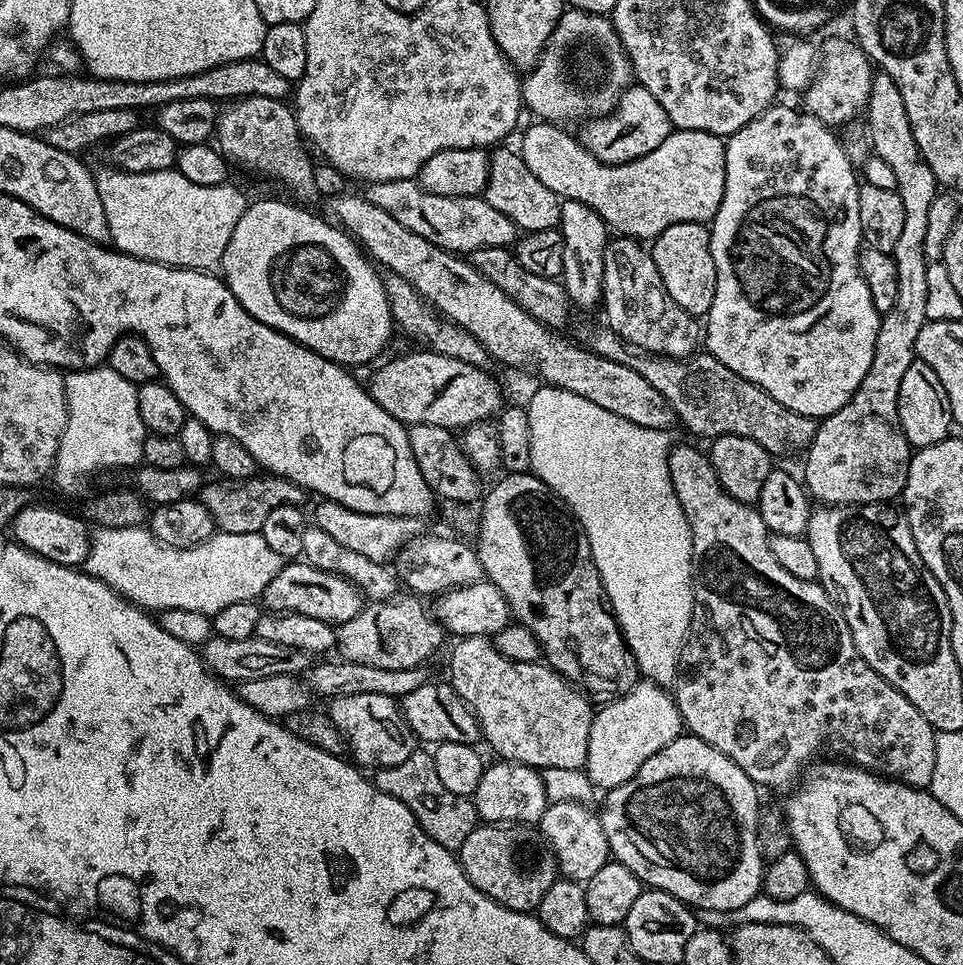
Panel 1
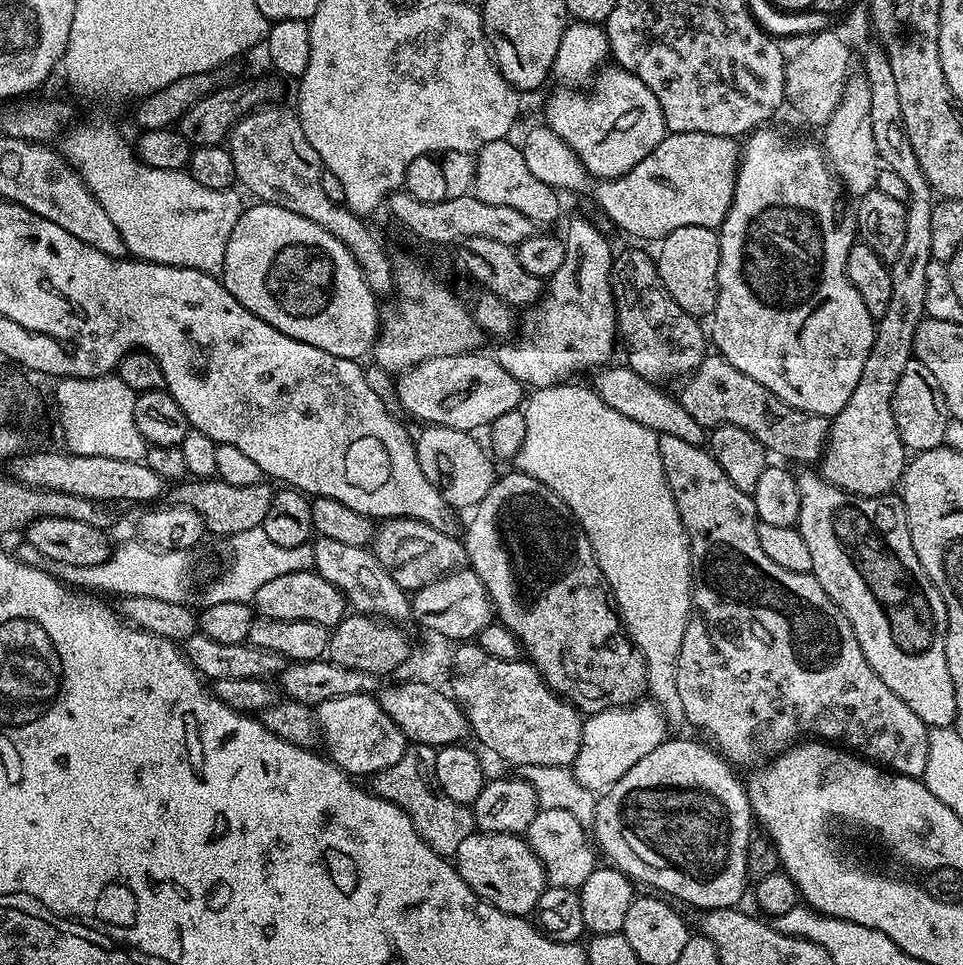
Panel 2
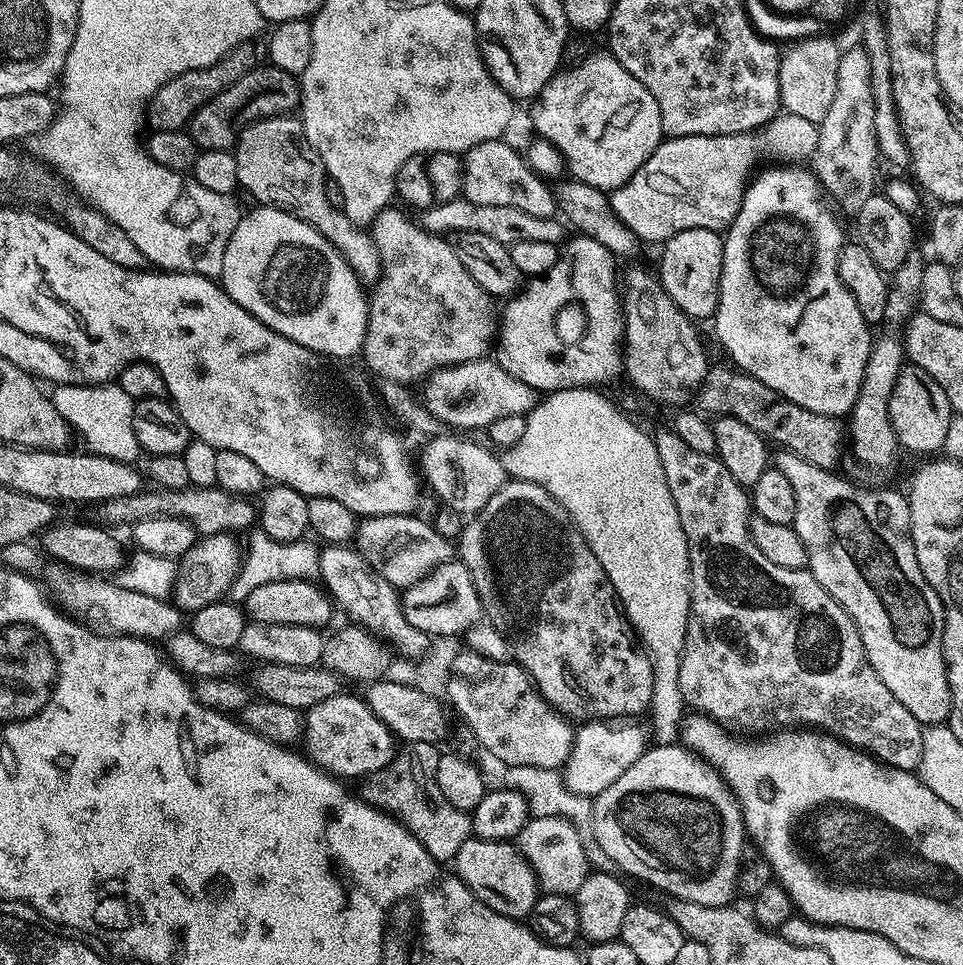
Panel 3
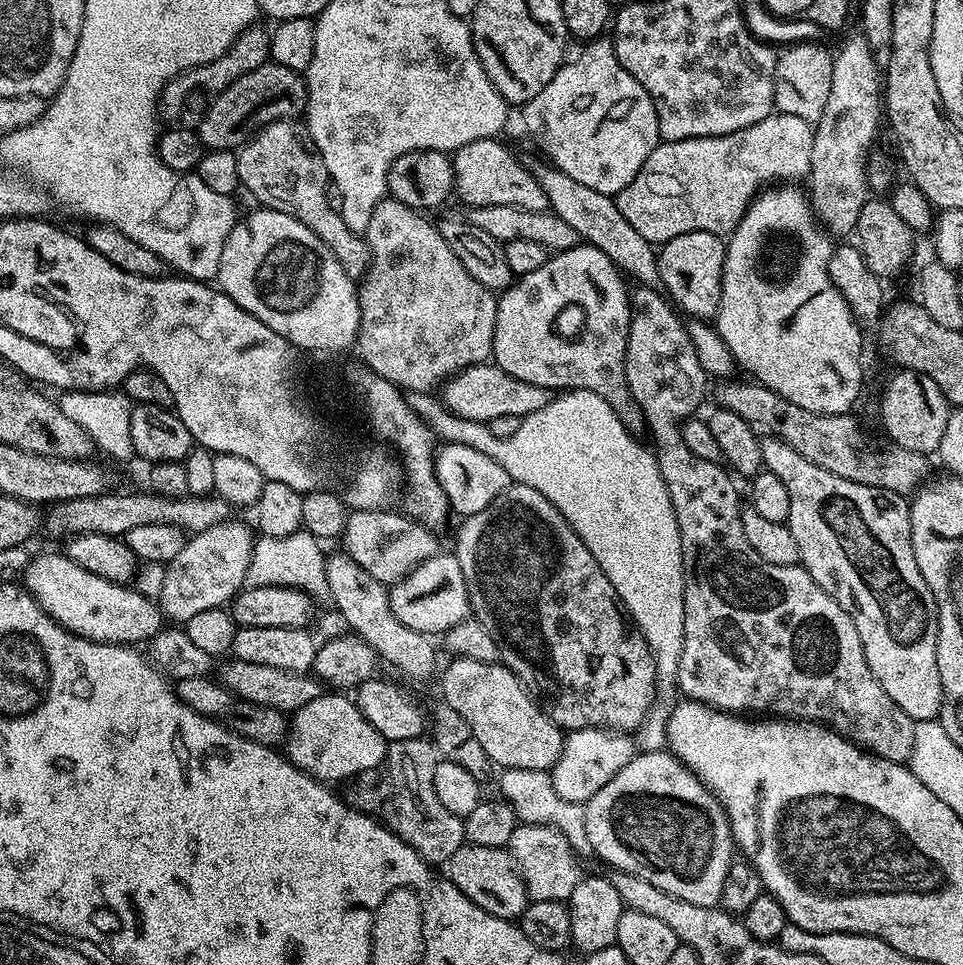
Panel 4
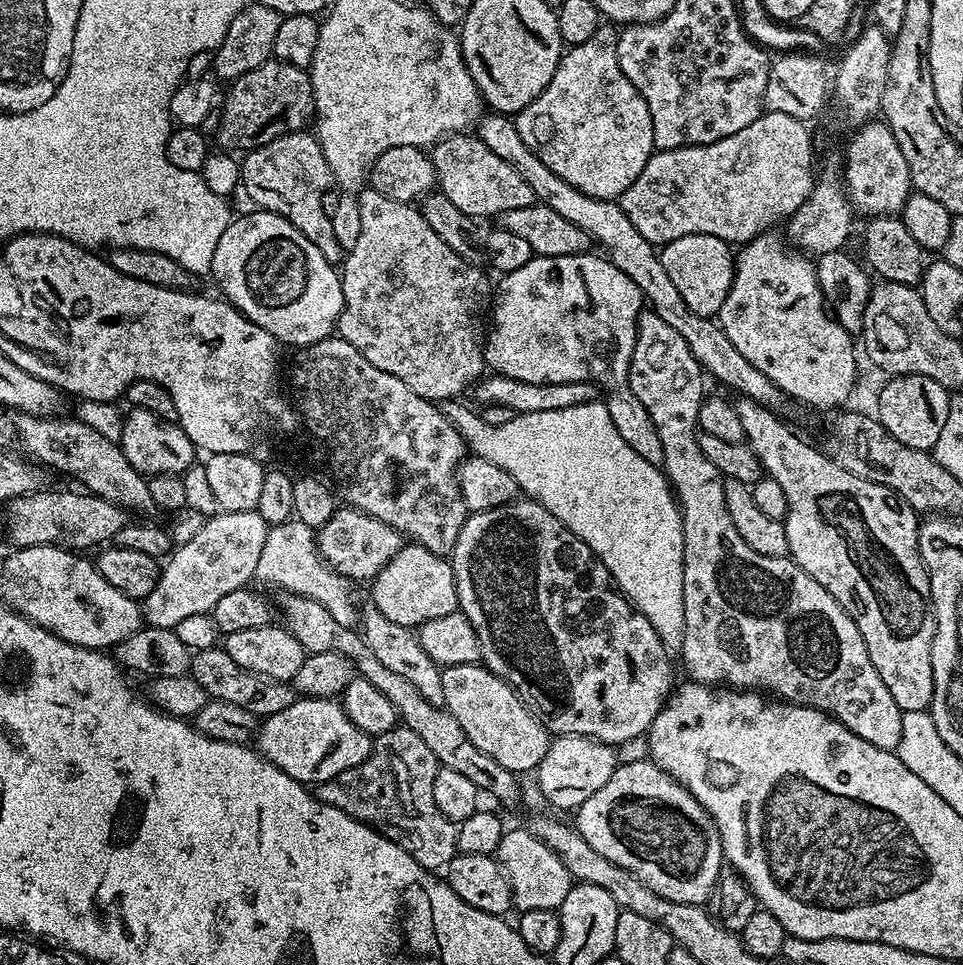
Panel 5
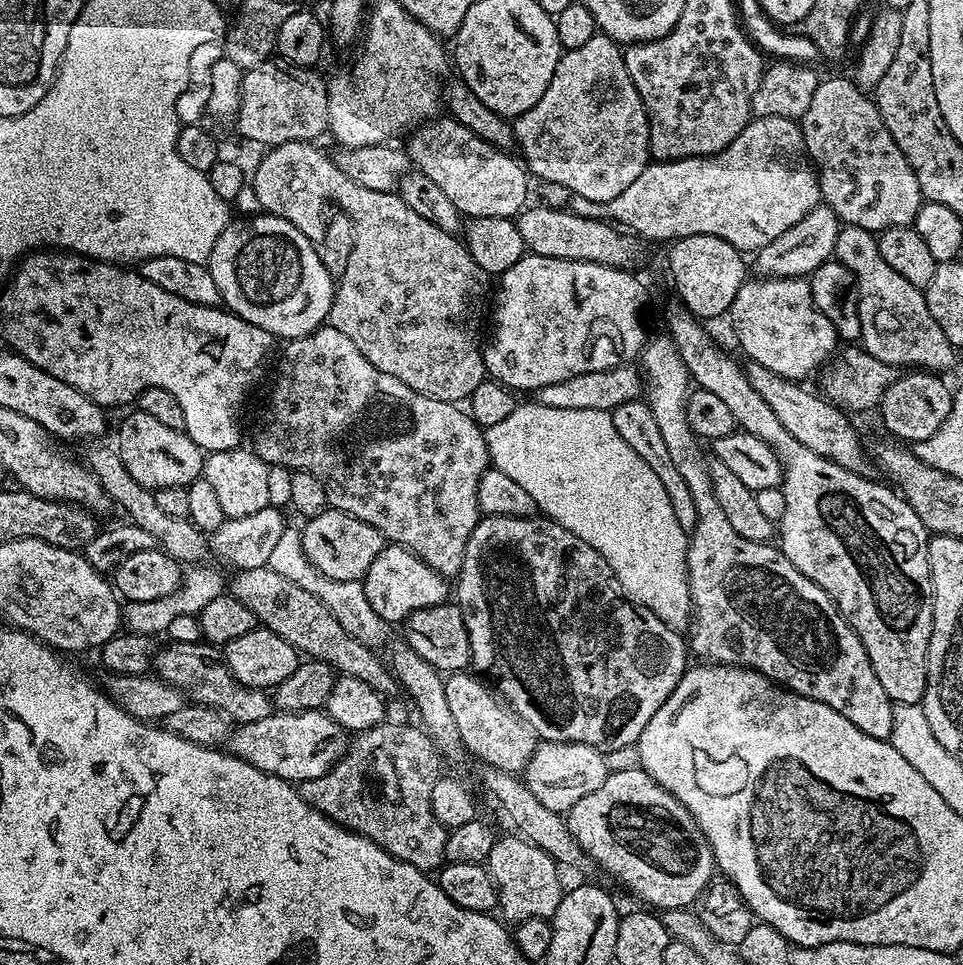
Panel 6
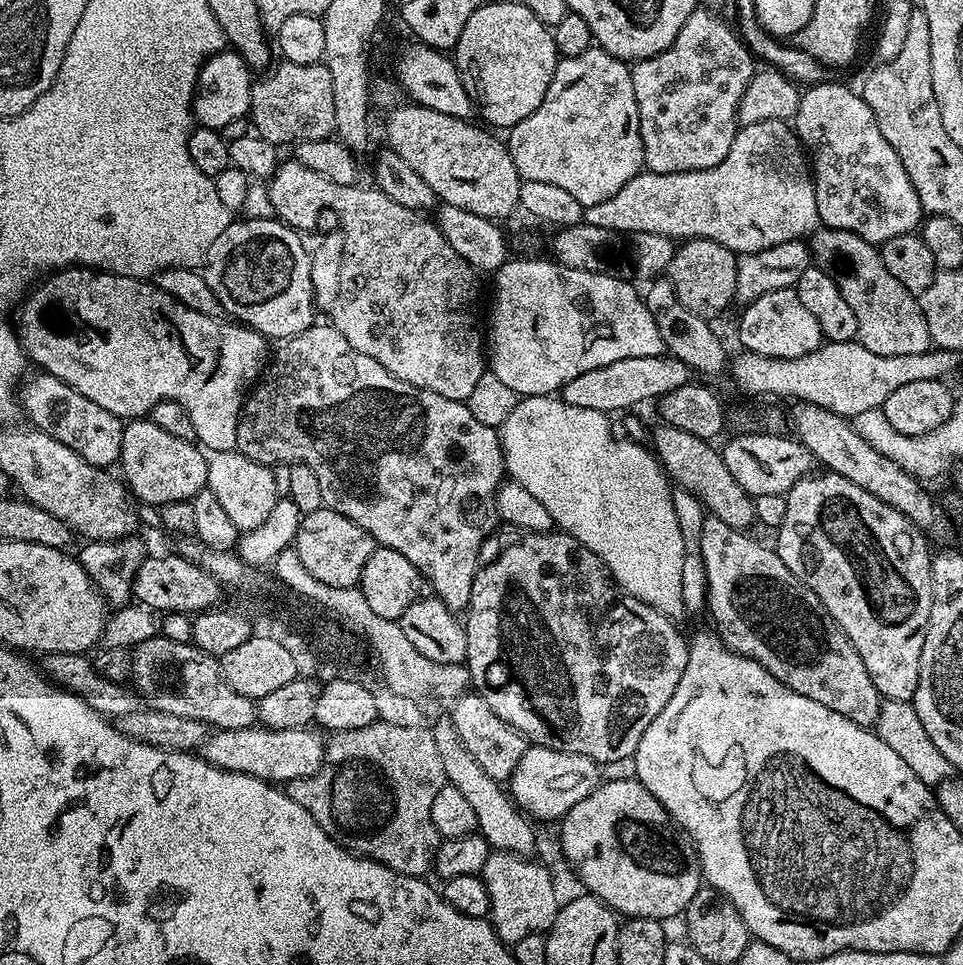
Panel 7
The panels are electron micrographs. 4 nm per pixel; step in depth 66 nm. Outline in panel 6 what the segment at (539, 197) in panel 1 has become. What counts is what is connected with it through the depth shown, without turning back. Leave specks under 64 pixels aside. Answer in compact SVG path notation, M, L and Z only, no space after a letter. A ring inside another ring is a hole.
M433 118L407 137L406 151L411 167L426 174L454 202L461 217L515 218L524 211L528 200L529 173L515 155L488 144L474 130L451 118Z

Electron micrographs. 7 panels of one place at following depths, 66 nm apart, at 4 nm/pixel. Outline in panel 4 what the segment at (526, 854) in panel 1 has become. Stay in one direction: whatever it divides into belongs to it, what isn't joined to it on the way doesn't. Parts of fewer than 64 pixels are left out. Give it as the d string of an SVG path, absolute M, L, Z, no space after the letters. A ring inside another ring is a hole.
M466 842L450 854L448 861L442 865L442 872L451 884L466 894L466 898L470 898L470 902L474 902L474 906L486 910L486 914L494 914L494 918L519 921L530 902L522 874L516 869L507 847L478 846Z

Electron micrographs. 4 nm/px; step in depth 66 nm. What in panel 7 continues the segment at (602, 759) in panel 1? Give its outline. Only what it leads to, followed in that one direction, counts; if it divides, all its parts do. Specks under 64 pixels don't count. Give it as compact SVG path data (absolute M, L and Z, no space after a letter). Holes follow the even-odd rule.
M539 746L525 747L510 777L510 795L525 813L537 821L559 821L582 798L593 792L602 777L596 761L588 756L566 750L554 750Z

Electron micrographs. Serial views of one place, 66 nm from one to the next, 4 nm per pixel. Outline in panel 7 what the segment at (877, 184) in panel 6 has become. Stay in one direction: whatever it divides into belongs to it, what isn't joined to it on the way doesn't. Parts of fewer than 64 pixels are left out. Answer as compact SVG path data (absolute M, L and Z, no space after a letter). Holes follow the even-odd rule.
M831 80L811 85L801 93L792 125L801 145L807 151L814 152L813 156L811 152L810 166L815 186L815 201L819 218L825 227L845 229L878 246L890 238L900 237L908 232L913 233L921 225L924 211L917 191L910 182L906 168L902 166L898 152L883 137L877 119L866 105L863 95Z

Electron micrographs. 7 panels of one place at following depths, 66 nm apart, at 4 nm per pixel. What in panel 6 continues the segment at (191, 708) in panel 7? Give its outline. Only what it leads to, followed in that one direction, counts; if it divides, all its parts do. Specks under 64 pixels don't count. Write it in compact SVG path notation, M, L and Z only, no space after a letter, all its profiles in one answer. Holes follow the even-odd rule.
M207 642L193 644L166 643L164 649L157 651L154 656L154 672L161 680L173 684L184 693L193 704L205 704L217 708L236 724L259 722L260 719L271 716L274 711L274 700L265 689L247 688L239 684L230 674L224 664L224 657L219 647Z

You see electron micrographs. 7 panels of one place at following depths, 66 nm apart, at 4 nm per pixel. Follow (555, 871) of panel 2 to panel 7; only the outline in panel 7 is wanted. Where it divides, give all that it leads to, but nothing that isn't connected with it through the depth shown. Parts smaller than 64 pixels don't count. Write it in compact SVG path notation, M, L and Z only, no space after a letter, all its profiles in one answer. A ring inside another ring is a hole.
M499 850L489 851L488 857L486 858L486 864L484 866L484 871L482 873L482 879L484 886L489 894L489 906L488 906L488 915L487 919L490 921L492 928L498 934L498 938L506 945L514 945L518 942L518 938L524 938L528 932L544 932L545 930L552 927L554 918L558 911L558 903L556 904L556 888L552 885L552 876L543 868L540 864L535 864L535 859L525 858L522 856L516 856L512 852L502 852Z

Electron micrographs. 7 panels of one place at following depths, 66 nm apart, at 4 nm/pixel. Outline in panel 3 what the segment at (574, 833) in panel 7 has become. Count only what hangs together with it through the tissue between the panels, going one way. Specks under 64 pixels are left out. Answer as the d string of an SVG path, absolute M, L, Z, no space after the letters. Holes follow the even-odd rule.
M683 743L656 744L649 747L648 751L642 754L642 758L638 758L638 762L634 762L634 766L630 766L630 770L626 770L626 774L622 774L622 778L618 778L618 782L606 786L606 790L602 790L602 794L598 794L592 800L592 818L598 846L602 846L606 850L606 854L617 863L621 873L629 872L630 875L637 876L638 879L645 880L646 883L653 884L654 887L661 888L664 892L669 892L667 895L677 900L689 900L695 904L715 908L722 908L733 903L732 895L737 895L738 892L740 866L744 858L746 843L746 829L744 816L740 813L740 802L737 800L735 792L724 781L723 776L703 757L684 747Z

